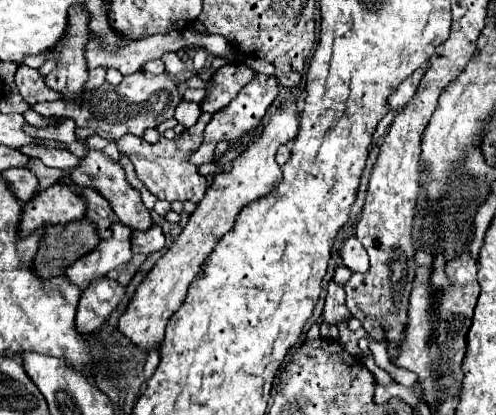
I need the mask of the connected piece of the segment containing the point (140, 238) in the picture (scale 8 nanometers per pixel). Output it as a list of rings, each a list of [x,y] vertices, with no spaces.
[[[152,225],[148,231],[134,231],[132,233],[132,251],[150,255],[164,247],[164,233],[158,225]]]

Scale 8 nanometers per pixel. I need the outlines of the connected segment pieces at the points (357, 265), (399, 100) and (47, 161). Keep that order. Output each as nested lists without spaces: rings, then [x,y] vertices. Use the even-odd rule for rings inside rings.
[[[350,237],[350,239],[344,241],[340,255],[342,255],[344,265],[350,271],[358,271],[358,273],[368,271],[368,253],[366,253],[366,249],[362,247],[362,243],[356,237]]]
[[[428,63],[422,65],[418,71],[414,71],[404,83],[400,83],[400,87],[398,87],[398,89],[390,95],[390,99],[388,99],[388,109],[390,109],[390,111],[402,109],[402,107],[414,97],[416,89],[418,89],[418,83],[420,83],[422,75],[426,73],[426,69],[428,69]]]
[[[22,147],[20,149],[26,157],[40,159],[46,167],[56,167],[56,169],[72,169],[78,165],[78,157],[72,155],[70,151],[64,149],[46,149],[46,147]]]

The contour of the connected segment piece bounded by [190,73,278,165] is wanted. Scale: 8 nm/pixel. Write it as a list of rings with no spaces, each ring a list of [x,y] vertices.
[[[256,73],[254,79],[238,93],[238,99],[232,99],[228,107],[224,107],[218,113],[214,113],[212,121],[204,129],[204,143],[190,157],[190,161],[194,165],[210,163],[214,159],[214,147],[216,147],[218,141],[228,141],[230,143],[230,141],[240,139],[244,133],[252,131],[262,121],[262,117],[266,115],[270,103],[276,99],[276,95],[278,95],[278,83],[276,83],[276,79],[272,75],[260,75],[260,73]]]

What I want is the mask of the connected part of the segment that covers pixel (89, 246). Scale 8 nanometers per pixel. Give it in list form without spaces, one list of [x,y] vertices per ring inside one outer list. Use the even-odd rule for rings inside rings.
[[[86,217],[66,225],[48,227],[40,239],[32,271],[36,271],[40,279],[58,277],[66,271],[66,267],[92,251],[98,243],[100,237]]]

